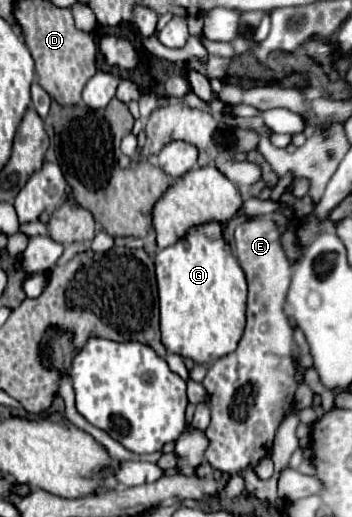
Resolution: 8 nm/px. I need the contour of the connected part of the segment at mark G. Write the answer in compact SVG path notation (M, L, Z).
M217 221L193 225L175 245L169 245L155 255L155 275L159 289L159 325L161 341L169 353L189 357L195 363L207 365L237 349L245 327L247 281L235 257L233 245L225 239L225 227Z

